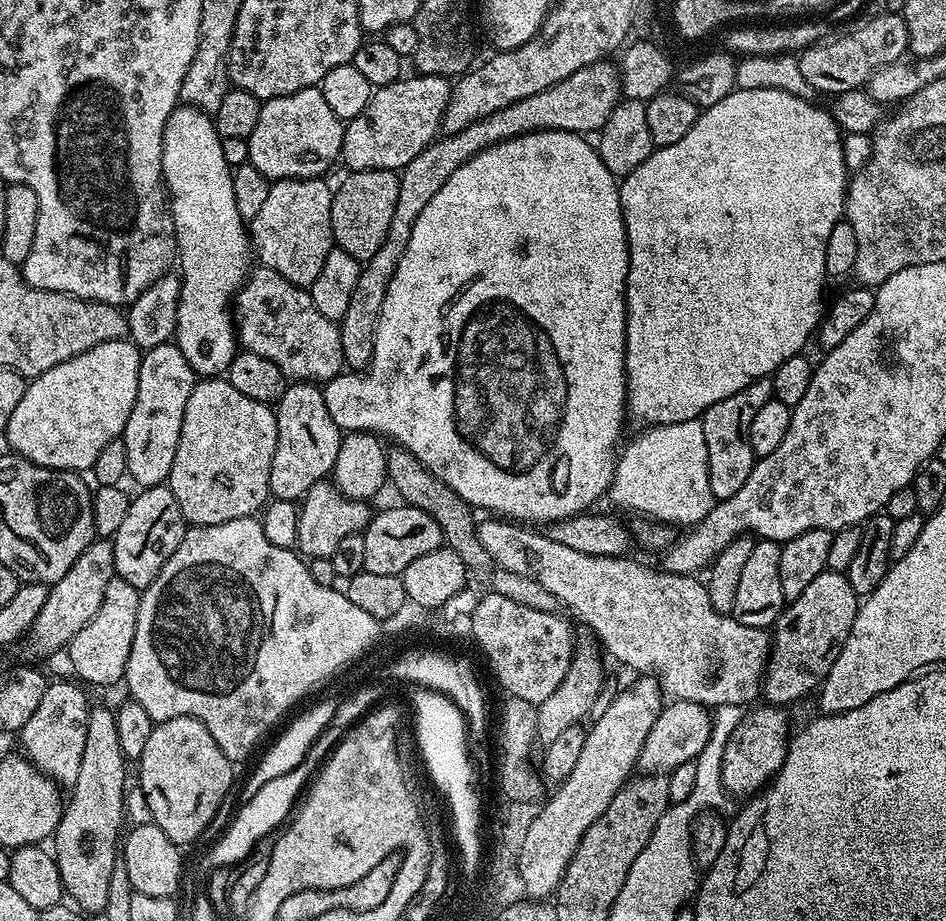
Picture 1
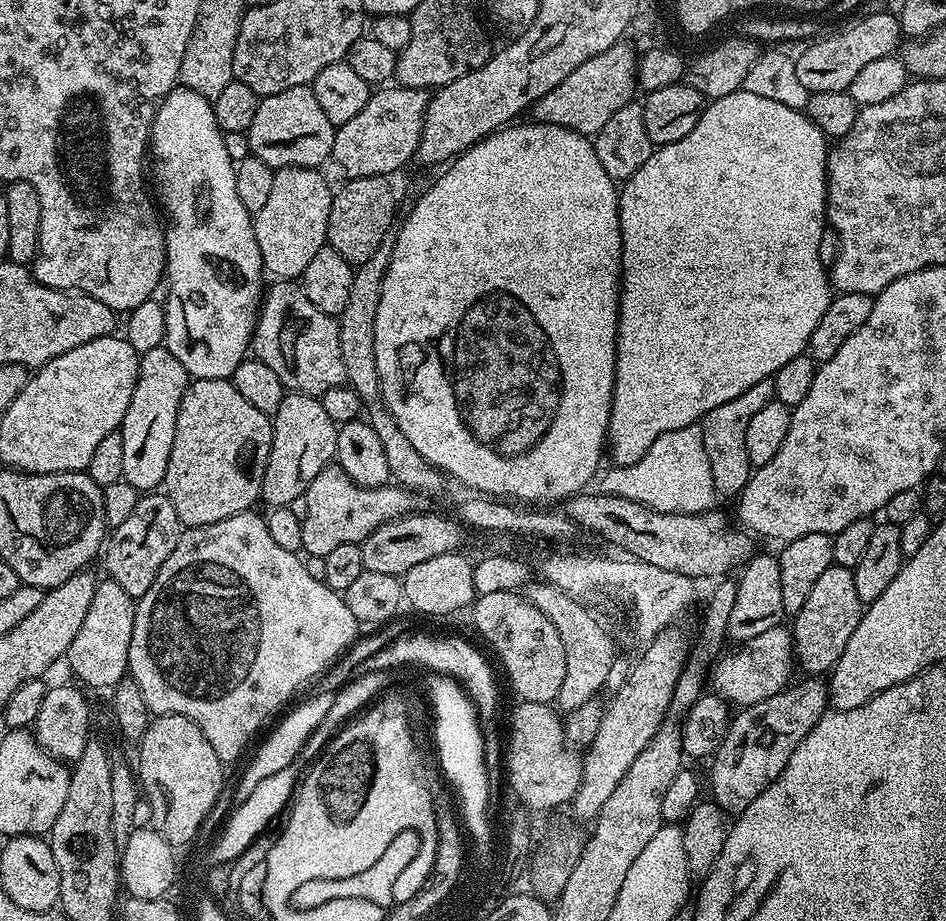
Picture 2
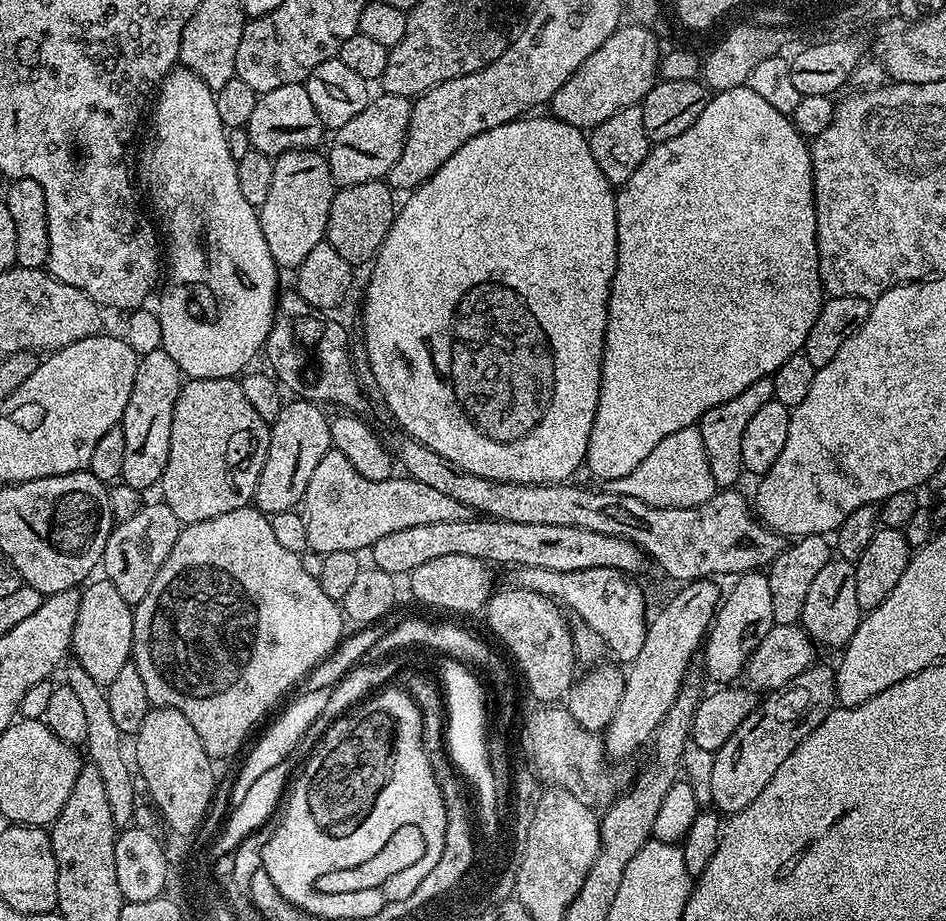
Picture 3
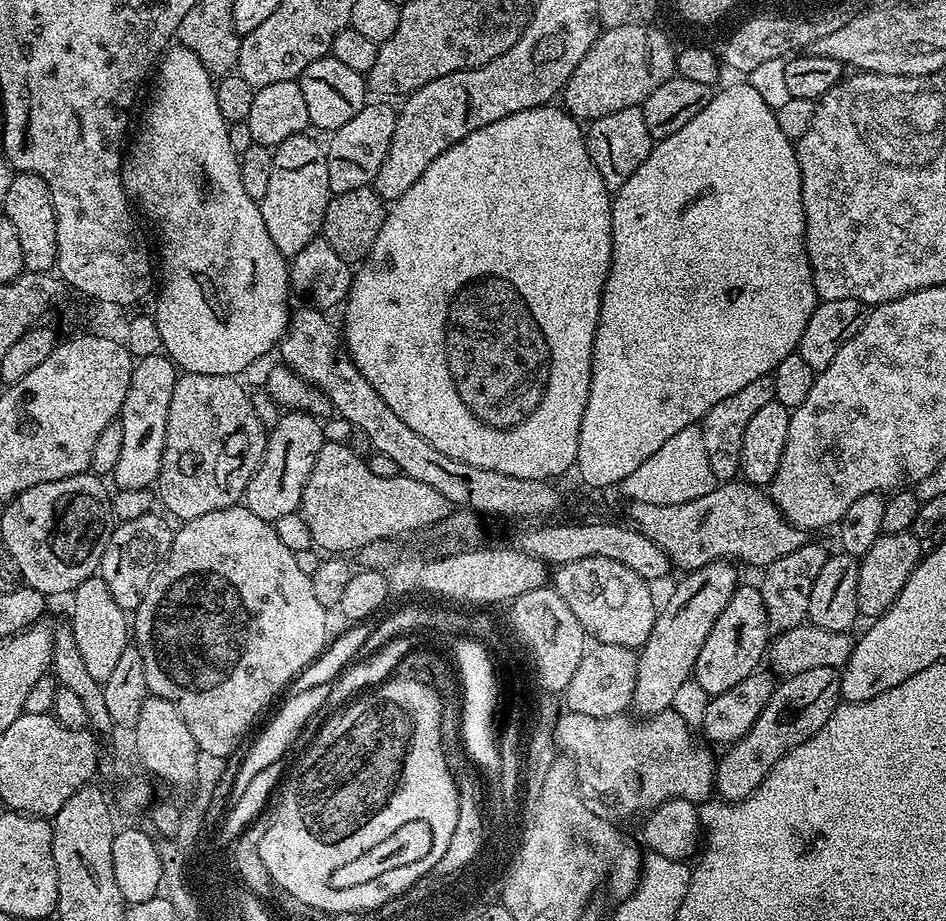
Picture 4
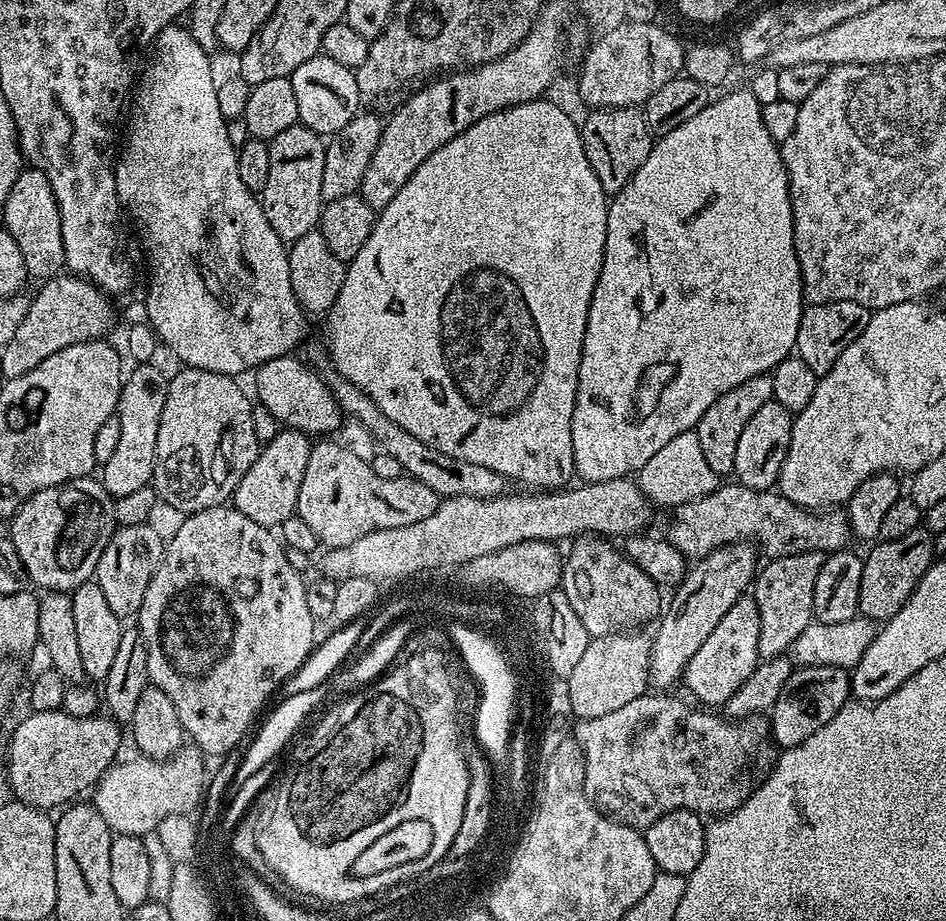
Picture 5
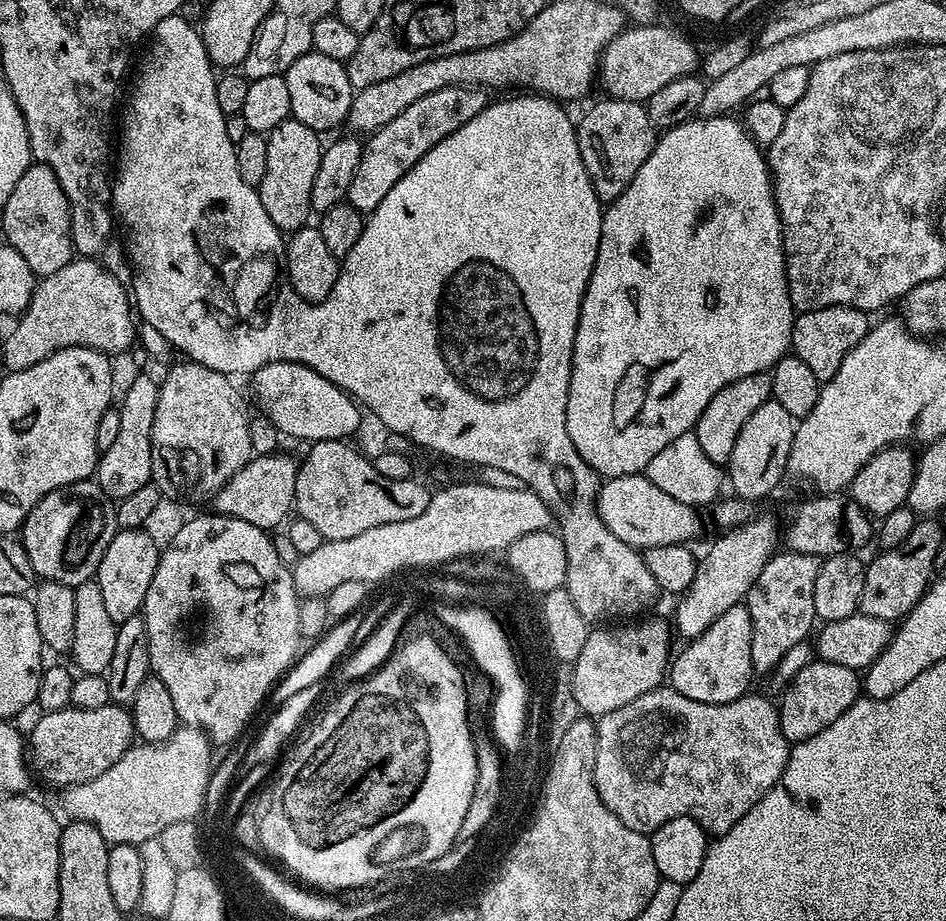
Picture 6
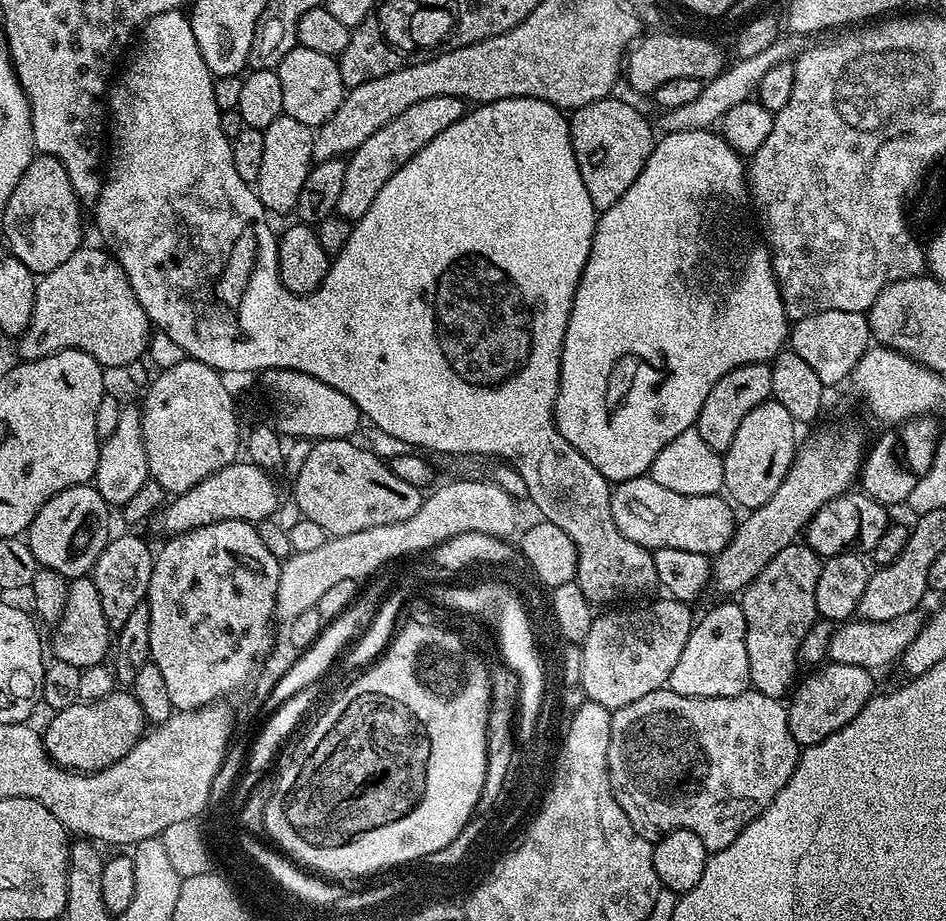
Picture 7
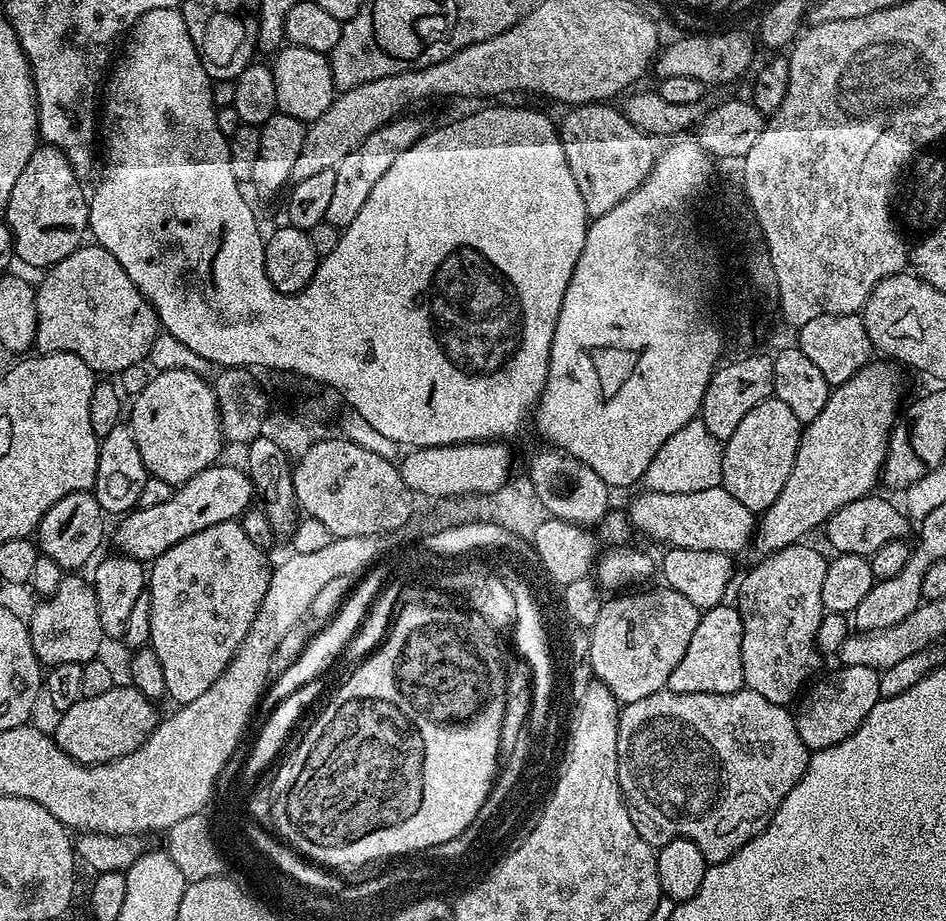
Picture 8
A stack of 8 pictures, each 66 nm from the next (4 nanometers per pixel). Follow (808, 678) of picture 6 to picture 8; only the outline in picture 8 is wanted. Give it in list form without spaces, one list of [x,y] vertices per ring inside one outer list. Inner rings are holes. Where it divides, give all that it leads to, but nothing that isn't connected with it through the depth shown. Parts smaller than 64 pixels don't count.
[[[850,665],[839,667],[838,671],[822,679],[812,690],[810,688],[799,701],[801,704],[795,718],[802,742],[813,752],[844,741],[865,721],[882,698],[880,690],[879,669]]]

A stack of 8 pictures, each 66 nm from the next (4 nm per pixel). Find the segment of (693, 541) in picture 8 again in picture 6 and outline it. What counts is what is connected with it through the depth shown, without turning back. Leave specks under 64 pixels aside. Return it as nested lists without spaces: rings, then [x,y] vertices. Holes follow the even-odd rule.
[[[644,474],[605,479],[596,494],[596,513],[606,522],[606,530],[637,550],[692,542],[700,532],[700,516],[696,512],[699,511],[693,505],[678,502],[678,498],[658,490]]]

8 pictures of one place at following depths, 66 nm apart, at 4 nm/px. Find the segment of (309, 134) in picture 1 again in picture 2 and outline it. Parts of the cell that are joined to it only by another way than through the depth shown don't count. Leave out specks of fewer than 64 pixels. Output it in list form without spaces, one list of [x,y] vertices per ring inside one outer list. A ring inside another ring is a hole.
[[[307,84],[294,86],[290,90],[282,90],[282,94],[270,94],[263,97],[255,111],[254,120],[248,128],[248,150],[251,155],[262,158],[266,166],[273,170],[277,168],[314,168],[319,169],[320,163],[326,161],[332,155],[334,138],[336,137],[337,125],[326,118],[322,106],[318,106],[318,98]]]

